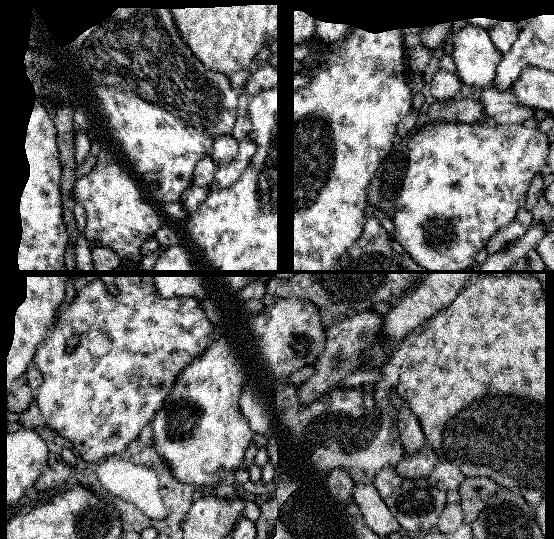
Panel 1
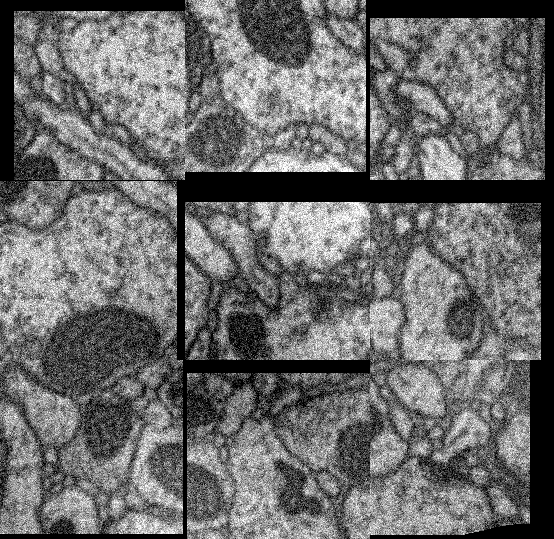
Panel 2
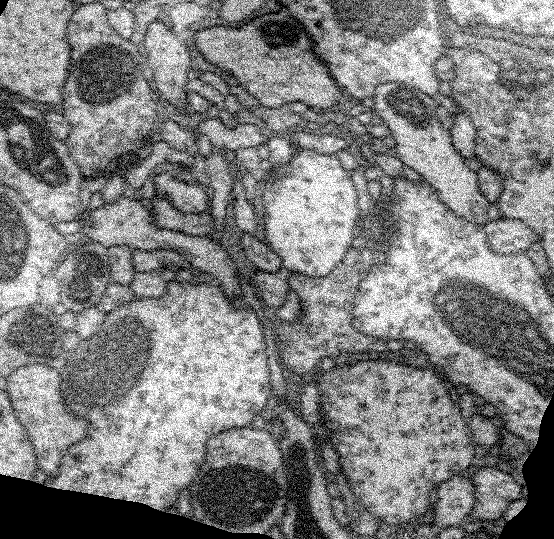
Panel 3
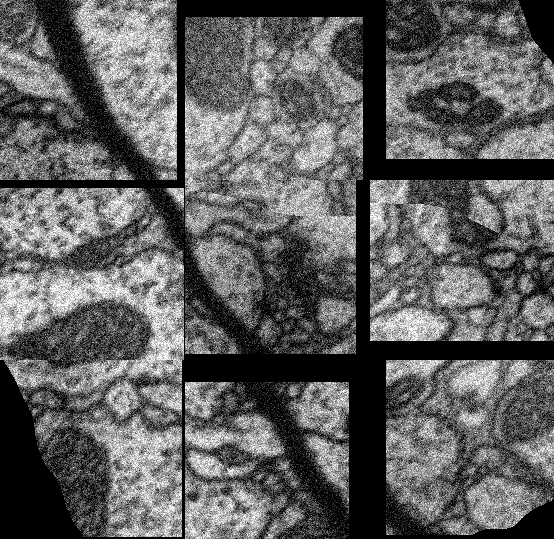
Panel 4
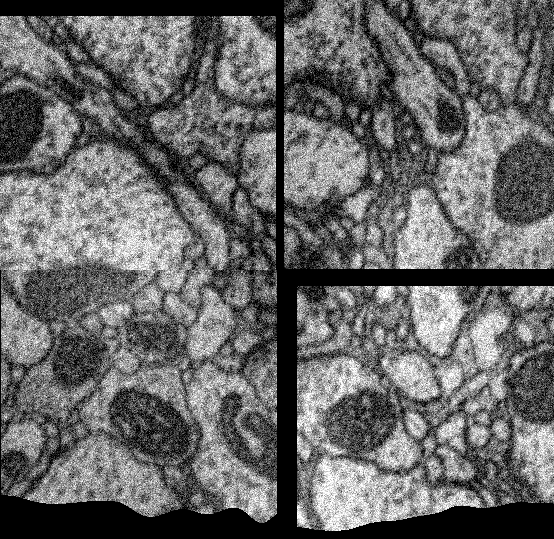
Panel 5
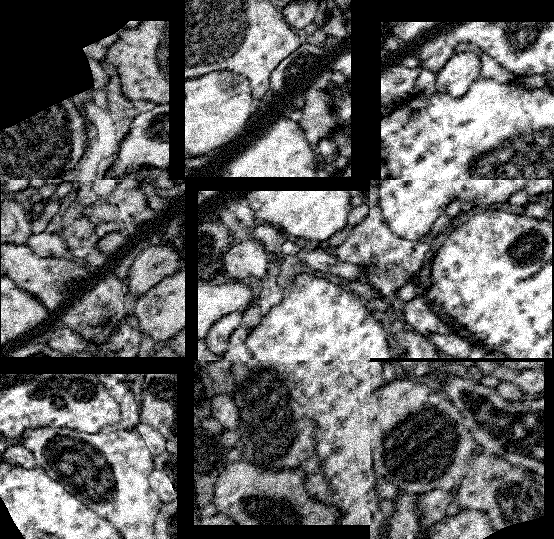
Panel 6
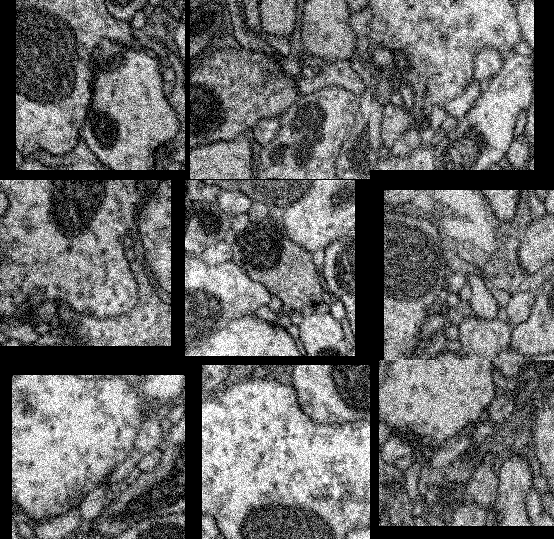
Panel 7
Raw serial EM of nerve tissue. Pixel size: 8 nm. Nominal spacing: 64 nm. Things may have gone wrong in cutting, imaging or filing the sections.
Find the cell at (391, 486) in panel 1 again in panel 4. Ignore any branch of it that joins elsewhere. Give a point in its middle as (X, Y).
(289, 135)

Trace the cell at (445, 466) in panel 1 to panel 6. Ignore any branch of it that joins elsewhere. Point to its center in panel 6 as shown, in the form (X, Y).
(224, 410)

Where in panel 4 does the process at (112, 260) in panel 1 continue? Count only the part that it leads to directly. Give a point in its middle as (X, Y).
(291, 516)

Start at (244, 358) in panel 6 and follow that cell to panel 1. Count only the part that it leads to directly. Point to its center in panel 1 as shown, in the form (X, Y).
(414, 441)

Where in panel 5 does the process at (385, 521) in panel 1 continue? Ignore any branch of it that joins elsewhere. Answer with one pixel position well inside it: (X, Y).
(216, 320)

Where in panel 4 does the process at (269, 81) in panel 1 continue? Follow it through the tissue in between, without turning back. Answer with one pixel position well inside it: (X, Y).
(47, 398)

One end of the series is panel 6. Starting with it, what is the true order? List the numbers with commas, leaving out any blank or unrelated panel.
6, 7, 3, 5, 4, 2, 1

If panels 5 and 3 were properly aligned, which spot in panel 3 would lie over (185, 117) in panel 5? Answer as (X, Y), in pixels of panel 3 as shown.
(316, 341)

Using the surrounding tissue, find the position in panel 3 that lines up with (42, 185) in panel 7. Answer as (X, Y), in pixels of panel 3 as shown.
(504, 292)

